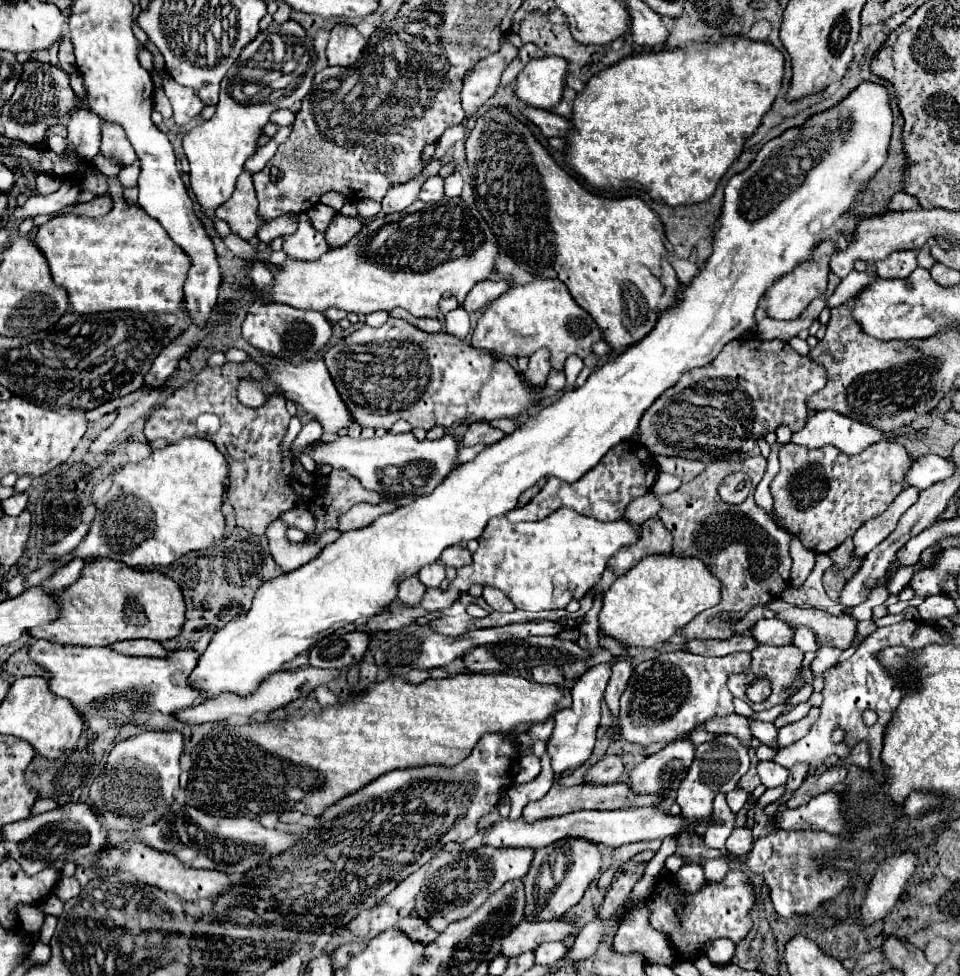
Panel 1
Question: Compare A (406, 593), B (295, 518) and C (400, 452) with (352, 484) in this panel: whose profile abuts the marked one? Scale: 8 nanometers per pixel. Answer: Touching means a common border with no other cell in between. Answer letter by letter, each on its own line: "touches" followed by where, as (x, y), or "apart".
A: apart
B: touches (315, 521)
C: touches (358, 481)

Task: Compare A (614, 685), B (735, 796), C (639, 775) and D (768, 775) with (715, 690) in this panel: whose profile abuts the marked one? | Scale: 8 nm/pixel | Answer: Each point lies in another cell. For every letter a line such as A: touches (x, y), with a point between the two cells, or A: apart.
A: touches (622, 693)
B: apart
C: touches (676, 739)
D: apart

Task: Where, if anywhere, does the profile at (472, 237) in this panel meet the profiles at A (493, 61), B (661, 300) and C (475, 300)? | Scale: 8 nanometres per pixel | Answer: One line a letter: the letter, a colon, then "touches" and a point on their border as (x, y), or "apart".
A: apart
B: touches (494, 236)
C: touches (474, 285)

